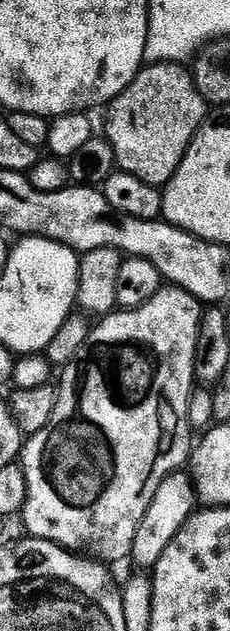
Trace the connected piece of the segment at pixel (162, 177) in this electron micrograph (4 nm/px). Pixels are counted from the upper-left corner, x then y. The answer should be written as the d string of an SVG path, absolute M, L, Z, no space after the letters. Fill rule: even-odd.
M176 62L143 65L132 84L105 111L104 136L112 144L117 169L149 186L165 188L176 168L180 168L196 132L207 121L206 109L206 97L196 88L194 75L185 65Z

